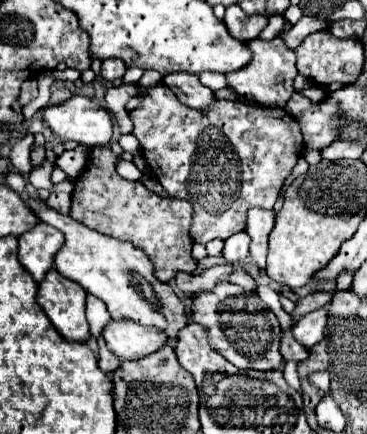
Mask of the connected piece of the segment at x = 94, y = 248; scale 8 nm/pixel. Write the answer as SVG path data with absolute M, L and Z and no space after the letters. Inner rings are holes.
M31 200L29 208L35 210L37 218L65 234L65 244L55 256L55 270L67 276L69 280L81 284L87 294L93 294L103 300L111 316L129 316L139 324L153 326L165 332L167 338L177 338L181 328L191 322L191 312L185 308L183 300L173 292L169 284L157 280L157 276L153 274L153 264L139 248L129 242L121 242L117 238L91 230L85 224L73 220L71 216L55 212L43 202Z

